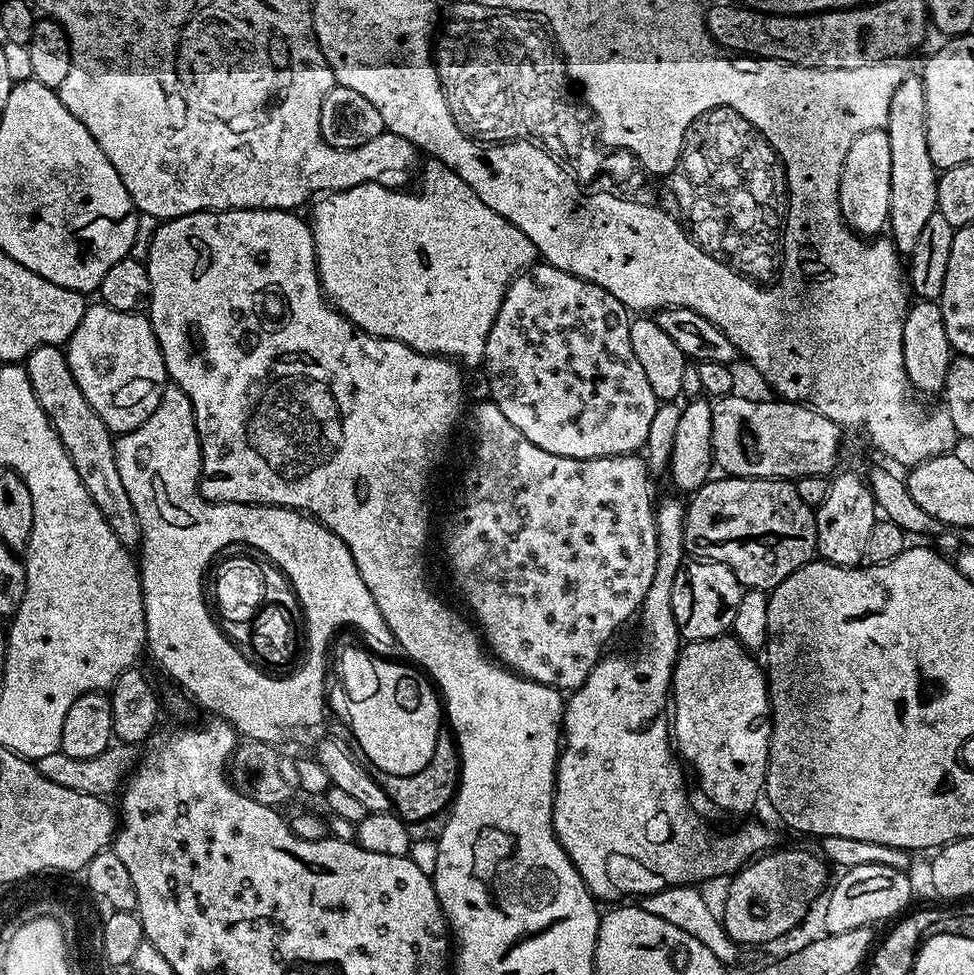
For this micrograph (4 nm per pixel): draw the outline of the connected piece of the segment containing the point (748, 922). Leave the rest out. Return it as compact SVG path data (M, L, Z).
M780 846L743 865L729 881L731 884L724 902L724 914L722 912L726 935L740 945L765 946L771 940L794 931L803 922L816 895L820 891L823 893L829 883L829 865L813 852Z

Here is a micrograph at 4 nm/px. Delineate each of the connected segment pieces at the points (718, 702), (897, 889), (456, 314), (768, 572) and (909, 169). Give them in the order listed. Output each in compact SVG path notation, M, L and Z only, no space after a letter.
M725 634L713 640L693 640L681 647L680 655L676 658L676 666L672 670L672 691L670 693L670 732L674 737L674 748L686 761L687 767L696 771L696 780L700 788L724 812L748 812L756 807L756 801L761 799L764 790L764 779L768 769L768 751L772 741L772 722L770 716L770 697L768 681L763 667L756 665L757 657L744 648L731 634Z
M867 864L847 869L844 877L831 885L832 893L831 888L827 893L828 909L824 912L823 931L837 936L855 928L876 926L879 920L891 921L899 917L912 900L912 880L908 874L905 869L895 868L892 864Z
M428 158L425 161L418 176L420 192L388 188L385 184L359 184L315 201L317 204L312 216L310 215L310 227L312 243L316 246L316 270L320 274L320 287L324 289L324 295L328 297L332 307L356 325L359 331L368 332L371 336L380 336L384 340L401 340L406 346L428 356L443 356L455 360L465 369L479 369L486 350L486 338L502 306L504 291L508 289L514 277L520 275L537 259L538 253L530 238L522 234L522 230L518 230L509 220L502 218L502 214L490 210L490 206L486 206L486 202L482 202L482 198L478 198L478 194L474 194L474 190L470 190L470 186L466 186L466 182L458 178L458 174L454 174L454 170L447 168L441 160Z
M755 478L709 479L691 493L684 513L684 550L689 557L722 562L734 570L745 589L777 588L790 574L809 563L816 552L816 514L802 498L798 498L795 483L786 480Z
M910 74L900 83L898 90L894 90L886 131L890 138L890 214L886 228L889 233L892 231L890 239L897 252L910 254L914 246L918 246L926 222L930 222L938 210L938 170L934 162L930 162L930 150L926 146L926 98L924 81L919 75Z

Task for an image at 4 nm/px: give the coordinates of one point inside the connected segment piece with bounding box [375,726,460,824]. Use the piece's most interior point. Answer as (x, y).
(432, 790)

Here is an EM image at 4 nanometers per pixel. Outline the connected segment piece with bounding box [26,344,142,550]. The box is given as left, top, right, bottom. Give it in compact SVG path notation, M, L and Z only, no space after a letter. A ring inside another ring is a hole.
M54 344L38 346L28 356L26 369L34 394L53 424L70 462L74 462L78 478L82 478L82 486L86 486L94 506L98 506L101 517L106 520L110 530L114 530L122 547L139 549L142 533L138 514L134 512L130 497L122 486L121 475L118 474L114 433L105 426L102 418L98 418L90 402L86 402L82 390L78 390L78 382L74 382L74 374L70 374L65 349Z

